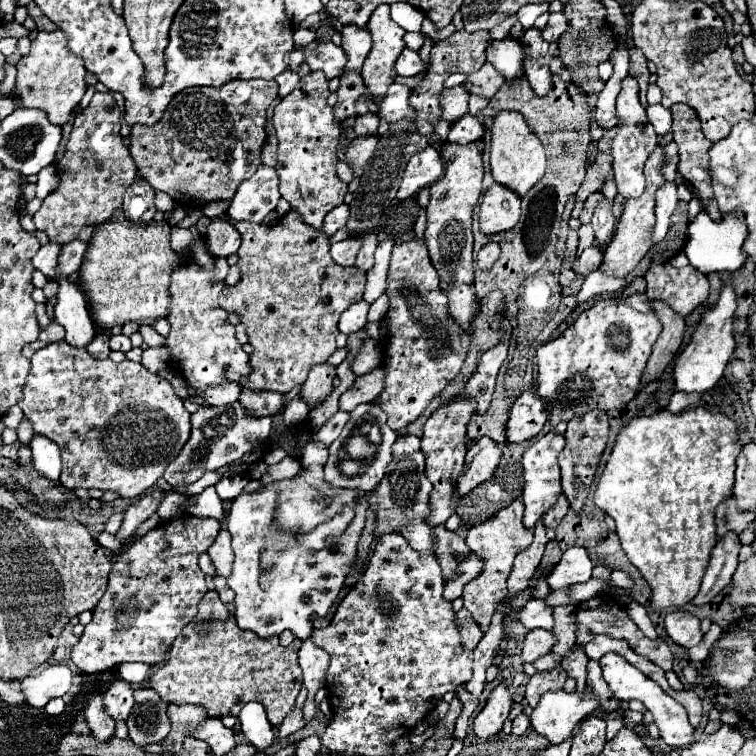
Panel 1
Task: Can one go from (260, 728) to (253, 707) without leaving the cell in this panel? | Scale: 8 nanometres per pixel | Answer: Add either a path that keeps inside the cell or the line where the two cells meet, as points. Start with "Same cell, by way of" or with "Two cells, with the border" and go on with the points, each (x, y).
Same cell, by way of (253, 718)

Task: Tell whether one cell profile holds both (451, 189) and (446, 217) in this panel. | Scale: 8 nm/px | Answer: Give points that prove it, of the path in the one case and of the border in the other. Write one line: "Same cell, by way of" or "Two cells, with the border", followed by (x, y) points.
Same cell, by way of (450, 203)

